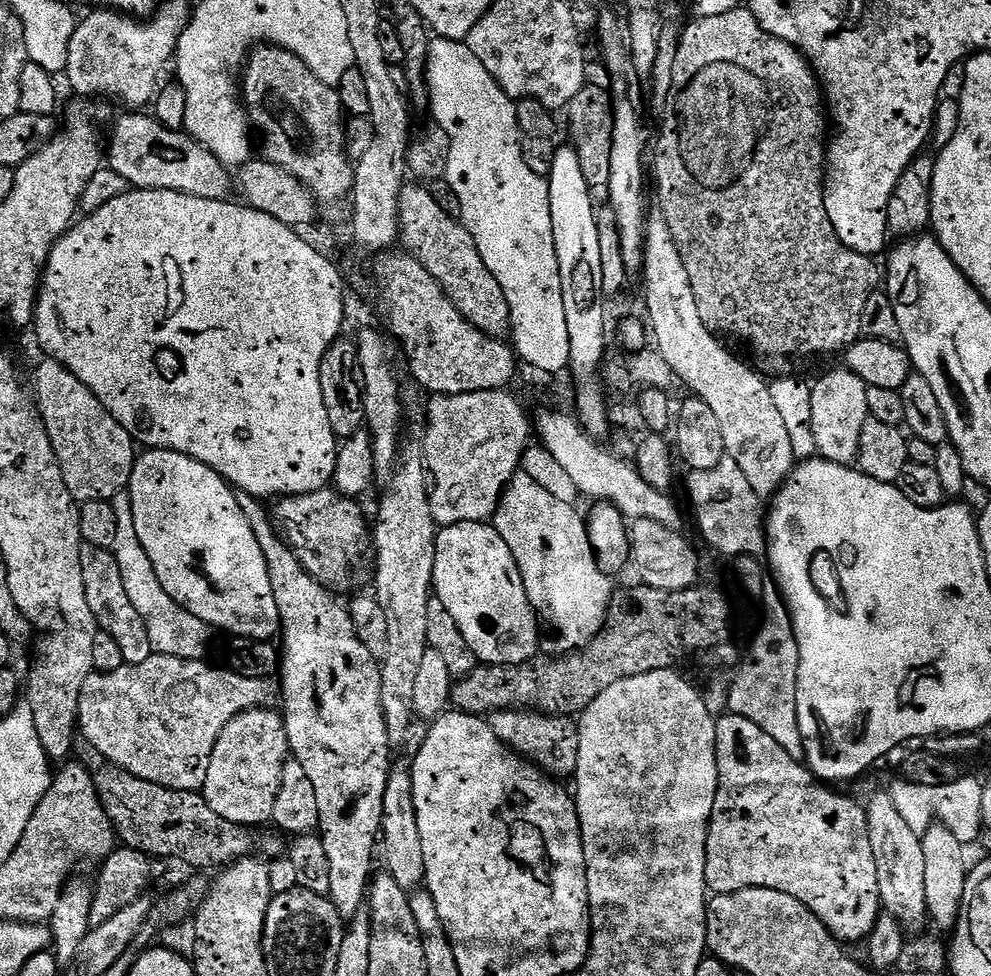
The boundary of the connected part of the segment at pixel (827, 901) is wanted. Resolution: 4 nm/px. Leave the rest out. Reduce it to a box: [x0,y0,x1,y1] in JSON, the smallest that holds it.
[706,714,882,945]

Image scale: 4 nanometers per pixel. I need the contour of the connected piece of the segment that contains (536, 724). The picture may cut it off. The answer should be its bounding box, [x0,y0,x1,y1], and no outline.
[491,710,580,778]

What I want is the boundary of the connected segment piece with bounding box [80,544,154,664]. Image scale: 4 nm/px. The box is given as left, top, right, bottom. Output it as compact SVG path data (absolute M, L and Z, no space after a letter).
M84 544L80 553L82 582L86 582L86 602L90 602L90 610L94 614L99 631L105 632L118 642L124 663L146 662L146 658L154 654L146 622L142 622L142 614L134 610L134 602L130 602L126 594L126 585L122 583L122 570L118 570L115 555L107 548L95 548L89 544Z

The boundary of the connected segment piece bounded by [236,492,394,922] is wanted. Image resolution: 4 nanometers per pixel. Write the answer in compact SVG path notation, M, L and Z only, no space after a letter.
M236 492L236 497L238 506L242 506L242 514L246 514L246 522L250 522L250 530L254 530L254 538L258 538L258 546L262 546L266 570L274 590L274 602L278 602L280 632L284 636L282 661L278 669L282 704L284 700L284 729L291 755L300 763L302 770L306 770L314 786L314 795L318 797L318 835L326 846L326 859L330 861L330 890L327 897L340 917L351 922L368 899L370 881L374 875L372 859L375 856L377 859L378 841L382 836L382 802L386 798L386 782L393 763L394 746L388 741L386 718L382 710L380 664L356 636L351 611L345 605L343 608L328 593L331 591L300 565L296 553L272 524L265 501L257 500L245 492Z

